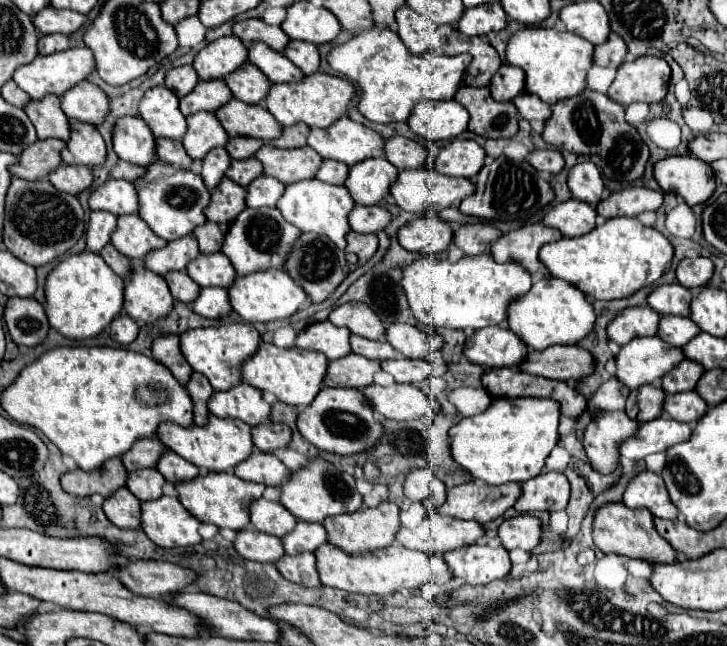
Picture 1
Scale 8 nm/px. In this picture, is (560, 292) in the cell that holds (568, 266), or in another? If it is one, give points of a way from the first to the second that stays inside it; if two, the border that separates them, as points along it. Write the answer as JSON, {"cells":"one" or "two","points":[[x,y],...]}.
{"cells":"two","points":[[550,276],[556,277],[557,279],[563,279],[564,282],[571,283],[572,286],[575,286],[577,287],[577,289],[580,289],[590,299]]}

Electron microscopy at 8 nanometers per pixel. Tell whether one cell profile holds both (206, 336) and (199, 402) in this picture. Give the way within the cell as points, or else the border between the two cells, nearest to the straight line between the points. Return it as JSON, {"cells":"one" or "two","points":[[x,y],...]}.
{"cells":"two","points":[[193,371],[198,371],[199,373],[202,373],[208,379],[208,382],[213,386],[214,391]]}

